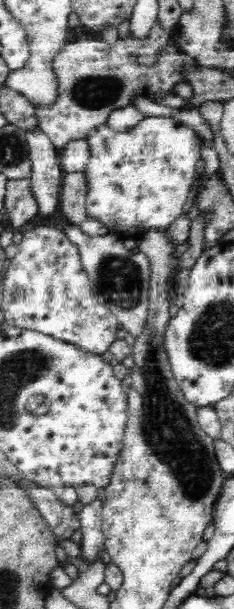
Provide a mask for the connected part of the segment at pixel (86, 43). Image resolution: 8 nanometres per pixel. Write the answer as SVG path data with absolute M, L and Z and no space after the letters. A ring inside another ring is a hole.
M157 22L149 36L142 41L137 41L129 35L125 40L118 39L115 44L107 44L104 40L95 40L87 36L69 42L61 47L52 62L58 81L57 96L53 105L35 108L39 128L51 140L60 155L61 148L66 146L69 140L86 139L89 131L105 123L109 112L131 105L133 96L153 98L155 94L159 96L159 92L173 92L175 82L185 82L185 77L180 72L181 66L196 66L195 59L177 46L172 30L161 27Z

